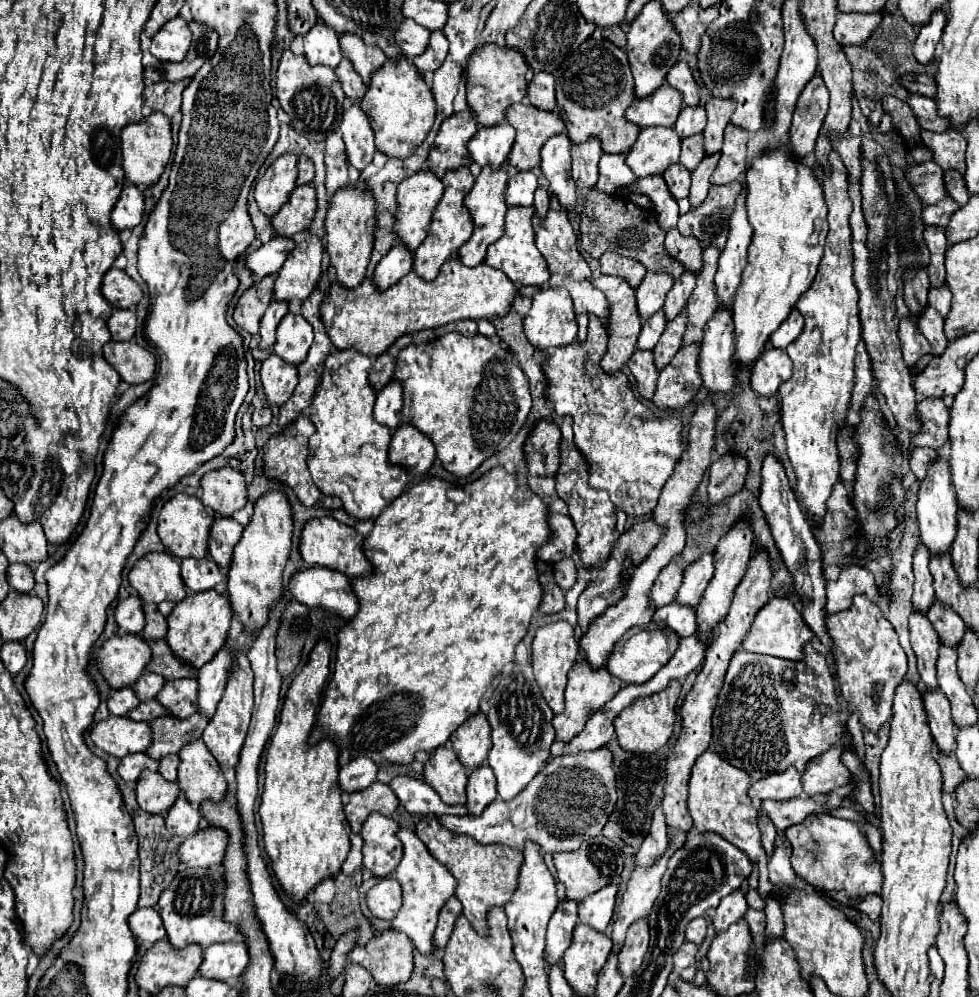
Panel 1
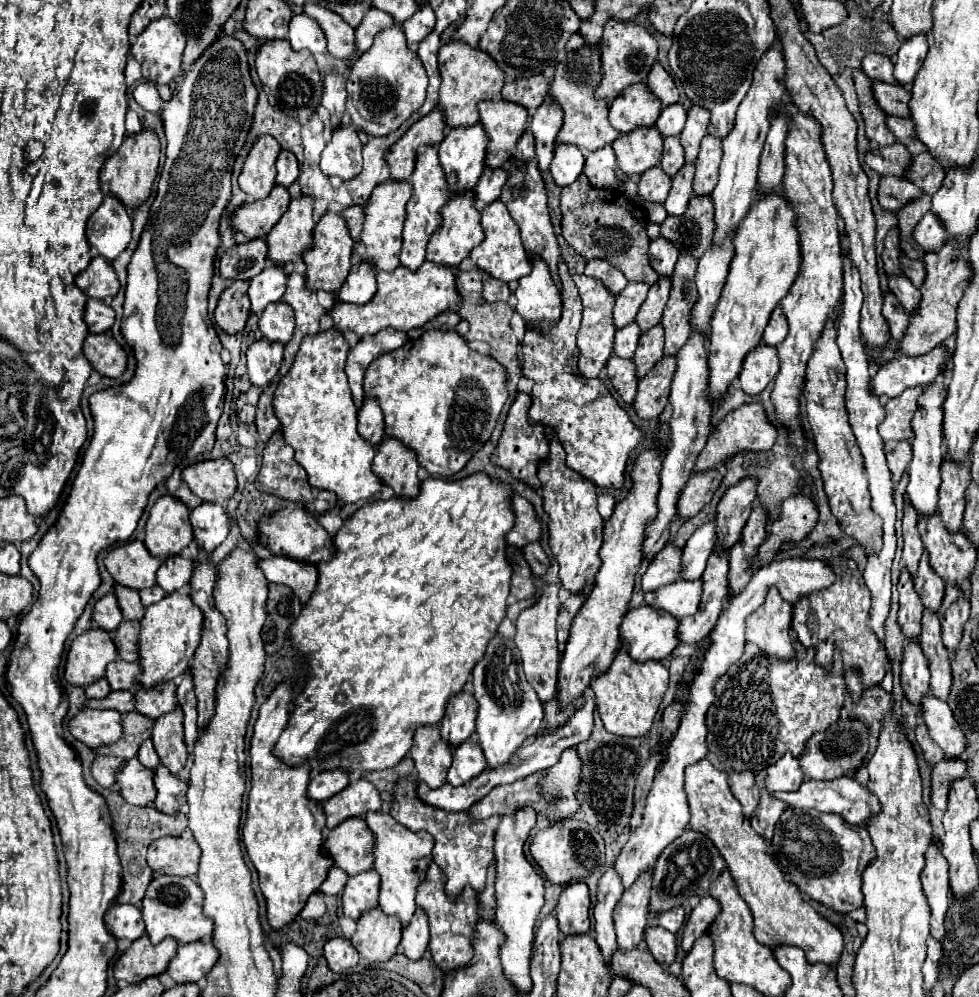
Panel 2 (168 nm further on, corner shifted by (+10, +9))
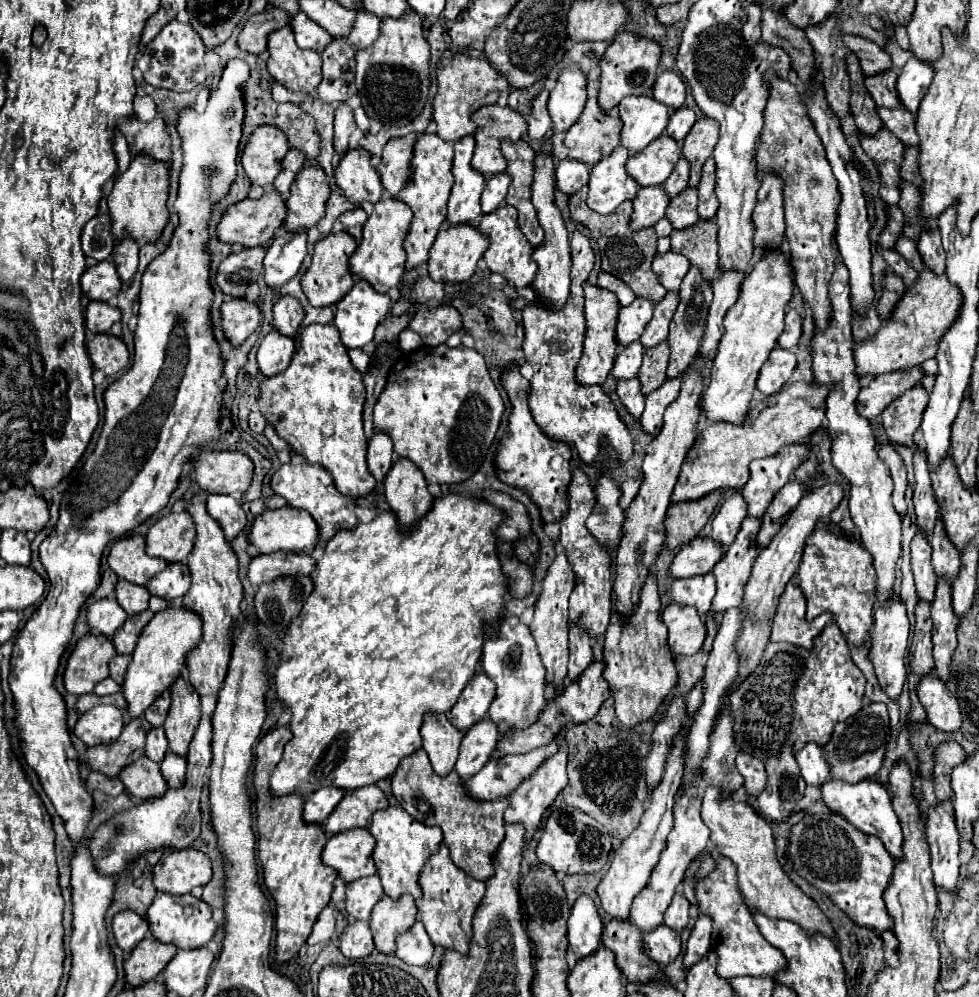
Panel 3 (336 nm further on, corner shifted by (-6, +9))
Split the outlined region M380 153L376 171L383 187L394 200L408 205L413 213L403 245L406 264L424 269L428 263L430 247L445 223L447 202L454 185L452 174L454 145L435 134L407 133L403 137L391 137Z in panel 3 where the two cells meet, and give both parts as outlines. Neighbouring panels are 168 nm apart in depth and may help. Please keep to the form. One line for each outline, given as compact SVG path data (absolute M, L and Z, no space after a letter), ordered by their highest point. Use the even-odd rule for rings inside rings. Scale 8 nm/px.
M419 133L414 141L409 178L404 184L404 188L393 196L394 200L399 200L399 202L408 205L413 213L403 245L408 266L426 268L430 247L432 247L438 231L444 226L447 202L452 191L452 185L454 185L453 157L453 143L445 142L435 134Z
M407 133L403 137L390 138L380 150L381 157L376 166L380 181L392 197L409 178L414 141L419 133Z

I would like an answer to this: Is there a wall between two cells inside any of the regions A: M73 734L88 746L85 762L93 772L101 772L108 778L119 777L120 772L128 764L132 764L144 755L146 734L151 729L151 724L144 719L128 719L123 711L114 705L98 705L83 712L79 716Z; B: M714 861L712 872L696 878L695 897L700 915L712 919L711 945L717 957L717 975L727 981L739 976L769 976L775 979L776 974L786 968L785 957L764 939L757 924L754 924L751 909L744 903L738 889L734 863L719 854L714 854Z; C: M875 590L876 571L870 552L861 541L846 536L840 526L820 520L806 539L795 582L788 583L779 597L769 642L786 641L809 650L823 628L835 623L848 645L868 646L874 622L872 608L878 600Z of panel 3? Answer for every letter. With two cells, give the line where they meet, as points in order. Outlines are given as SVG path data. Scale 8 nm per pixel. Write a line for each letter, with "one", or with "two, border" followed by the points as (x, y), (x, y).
A: two, border (126, 719), (114, 741), (88, 747)
B: one
C: two, border (795, 581), (804, 596), (805, 616), (810, 620), (820, 612), (827, 611), (833, 622)

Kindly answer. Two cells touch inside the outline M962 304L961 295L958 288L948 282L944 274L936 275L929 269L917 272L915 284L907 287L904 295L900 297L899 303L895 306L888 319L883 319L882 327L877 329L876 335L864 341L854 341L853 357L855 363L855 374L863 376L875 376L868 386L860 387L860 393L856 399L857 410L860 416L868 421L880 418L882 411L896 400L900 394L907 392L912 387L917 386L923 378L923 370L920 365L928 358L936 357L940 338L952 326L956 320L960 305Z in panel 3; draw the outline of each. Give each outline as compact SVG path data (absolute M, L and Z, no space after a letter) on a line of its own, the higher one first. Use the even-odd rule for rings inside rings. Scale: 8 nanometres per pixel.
M929 269L917 272L915 284L907 287L888 319L883 319L882 327L876 335L864 341L854 341L853 357L855 374L878 376L880 374L908 371L920 367L928 358L936 357L940 338L956 320L961 295L958 288L948 282L944 274L936 275Z
M915 367L876 376L868 386L860 387L856 399L858 413L868 421L880 418L882 411L900 394L917 386L923 375L923 370Z

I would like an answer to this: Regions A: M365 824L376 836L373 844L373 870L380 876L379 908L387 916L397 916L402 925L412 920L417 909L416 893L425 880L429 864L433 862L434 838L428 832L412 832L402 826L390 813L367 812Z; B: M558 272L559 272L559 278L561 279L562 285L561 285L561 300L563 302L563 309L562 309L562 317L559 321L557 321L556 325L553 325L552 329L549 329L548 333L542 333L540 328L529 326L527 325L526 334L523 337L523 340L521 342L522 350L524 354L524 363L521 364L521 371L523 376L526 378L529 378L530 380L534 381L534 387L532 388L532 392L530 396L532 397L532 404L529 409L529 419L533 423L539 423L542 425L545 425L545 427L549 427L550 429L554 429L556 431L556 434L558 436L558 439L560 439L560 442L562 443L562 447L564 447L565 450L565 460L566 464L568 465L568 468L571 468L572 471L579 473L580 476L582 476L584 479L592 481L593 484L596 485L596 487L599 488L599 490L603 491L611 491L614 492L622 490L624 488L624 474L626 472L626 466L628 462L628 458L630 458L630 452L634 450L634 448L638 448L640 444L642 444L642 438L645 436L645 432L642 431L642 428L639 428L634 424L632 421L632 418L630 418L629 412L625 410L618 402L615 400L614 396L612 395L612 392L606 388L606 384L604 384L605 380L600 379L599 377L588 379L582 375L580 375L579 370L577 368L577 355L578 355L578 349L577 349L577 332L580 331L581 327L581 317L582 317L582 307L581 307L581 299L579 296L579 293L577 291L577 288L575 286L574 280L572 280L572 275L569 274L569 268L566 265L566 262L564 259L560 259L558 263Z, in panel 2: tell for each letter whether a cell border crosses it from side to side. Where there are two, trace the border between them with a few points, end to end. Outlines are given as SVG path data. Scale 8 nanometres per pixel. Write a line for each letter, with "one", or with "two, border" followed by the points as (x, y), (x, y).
A: one
B: one

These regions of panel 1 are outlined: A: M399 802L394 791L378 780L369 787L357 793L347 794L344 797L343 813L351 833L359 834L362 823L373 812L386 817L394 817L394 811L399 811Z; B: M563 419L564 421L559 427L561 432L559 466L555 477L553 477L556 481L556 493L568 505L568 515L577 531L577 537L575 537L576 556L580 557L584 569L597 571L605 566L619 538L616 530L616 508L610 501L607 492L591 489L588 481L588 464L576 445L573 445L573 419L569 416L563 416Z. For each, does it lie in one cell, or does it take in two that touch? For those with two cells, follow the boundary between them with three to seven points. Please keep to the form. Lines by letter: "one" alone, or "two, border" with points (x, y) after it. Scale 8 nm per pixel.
A: one
B: one

